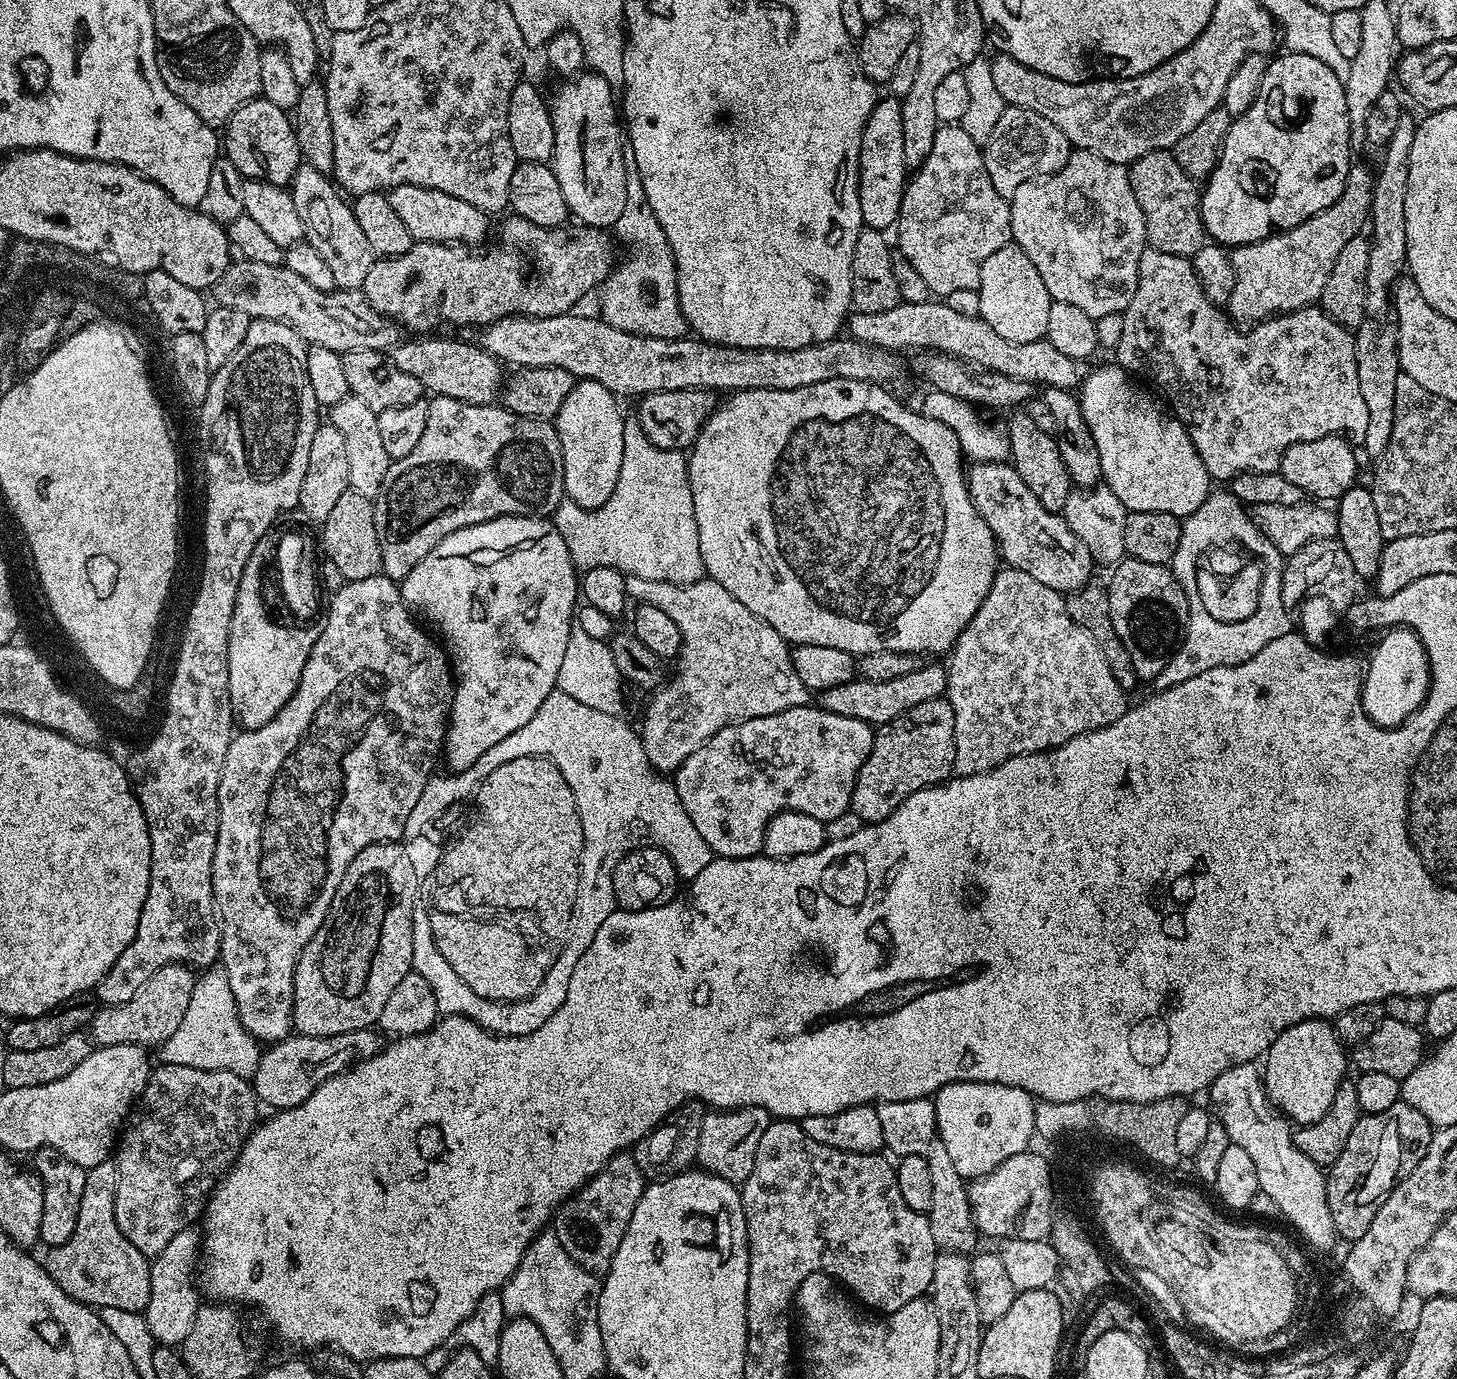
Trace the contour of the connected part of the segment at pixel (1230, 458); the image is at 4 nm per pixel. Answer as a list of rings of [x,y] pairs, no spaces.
[[[1148,246],[1145,247],[1140,259],[1140,277],[1138,286],[1134,290],[1134,298],[1130,298],[1130,306],[1123,315],[1122,338],[1114,347],[1115,363],[1129,374],[1141,372],[1146,379],[1153,380],[1164,391],[1171,415],[1188,429],[1188,437],[1194,442],[1194,450],[1198,450],[1198,458],[1202,458],[1202,466],[1206,466],[1209,477],[1213,481],[1228,482],[1233,476],[1242,472],[1277,471],[1282,454],[1298,442],[1310,442],[1327,436],[1340,436],[1349,442],[1362,442],[1366,438],[1366,402],[1362,399],[1362,389],[1358,387],[1356,337],[1349,329],[1334,322],[1334,318],[1327,316],[1323,308],[1309,306],[1293,312],[1281,312],[1278,316],[1269,316],[1259,324],[1251,325],[1247,330],[1241,330],[1217,305],[1210,303],[1204,296],[1189,257],[1166,254],[1162,250]]]

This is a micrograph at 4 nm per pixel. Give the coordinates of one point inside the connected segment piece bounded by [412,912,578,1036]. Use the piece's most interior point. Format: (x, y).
(452, 999)

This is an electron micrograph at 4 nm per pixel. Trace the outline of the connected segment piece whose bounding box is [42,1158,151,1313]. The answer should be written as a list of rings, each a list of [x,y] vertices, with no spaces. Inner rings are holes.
[[[106,1159],[100,1165],[87,1169],[87,1174],[86,1190],[82,1190],[82,1206],[78,1206],[78,1226],[74,1226],[70,1242],[62,1242],[62,1246],[47,1249],[48,1257],[42,1260],[44,1269],[79,1304],[92,1306],[97,1300],[100,1308],[121,1308],[127,1312],[143,1313],[146,1302],[150,1302],[151,1263],[149,1257],[144,1256],[142,1250],[134,1246],[134,1242],[127,1240],[122,1230],[118,1230],[118,1218],[114,1218],[114,1194],[118,1190],[116,1161]]]

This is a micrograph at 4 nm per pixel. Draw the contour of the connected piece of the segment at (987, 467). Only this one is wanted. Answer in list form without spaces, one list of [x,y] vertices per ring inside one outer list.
[[[973,463],[967,469],[966,479],[970,498],[986,526],[990,526],[999,559],[1007,567],[1022,570],[1042,582],[1042,586],[1050,586],[1050,590],[1061,594],[1076,592],[1093,579],[1090,550],[1086,550],[1078,534],[1066,526],[1061,513],[1046,510],[1046,506],[1034,498],[1011,463]]]

